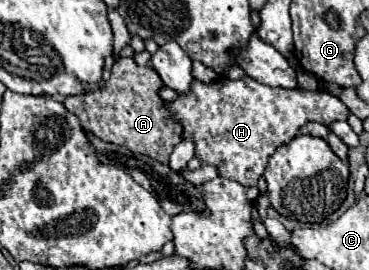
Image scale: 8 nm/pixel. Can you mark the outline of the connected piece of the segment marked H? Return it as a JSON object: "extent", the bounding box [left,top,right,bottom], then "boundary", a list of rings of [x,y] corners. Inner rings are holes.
{"extent":[168,76,348,188],"boundary":[[[244,76],[240,80],[230,80],[230,78],[218,78],[210,84],[192,80],[190,92],[178,94],[174,102],[168,102],[170,108],[170,118],[178,120],[182,124],[182,138],[190,138],[196,148],[196,158],[200,160],[202,166],[216,166],[218,176],[234,180],[246,188],[256,186],[260,176],[266,170],[268,158],[274,154],[274,150],[282,144],[288,144],[298,130],[308,124],[308,122],[320,122],[324,126],[330,126],[332,122],[338,120],[348,120],[348,106],[328,94],[326,90],[284,90],[284,88],[270,88],[266,84],[258,84],[254,78]]]}

